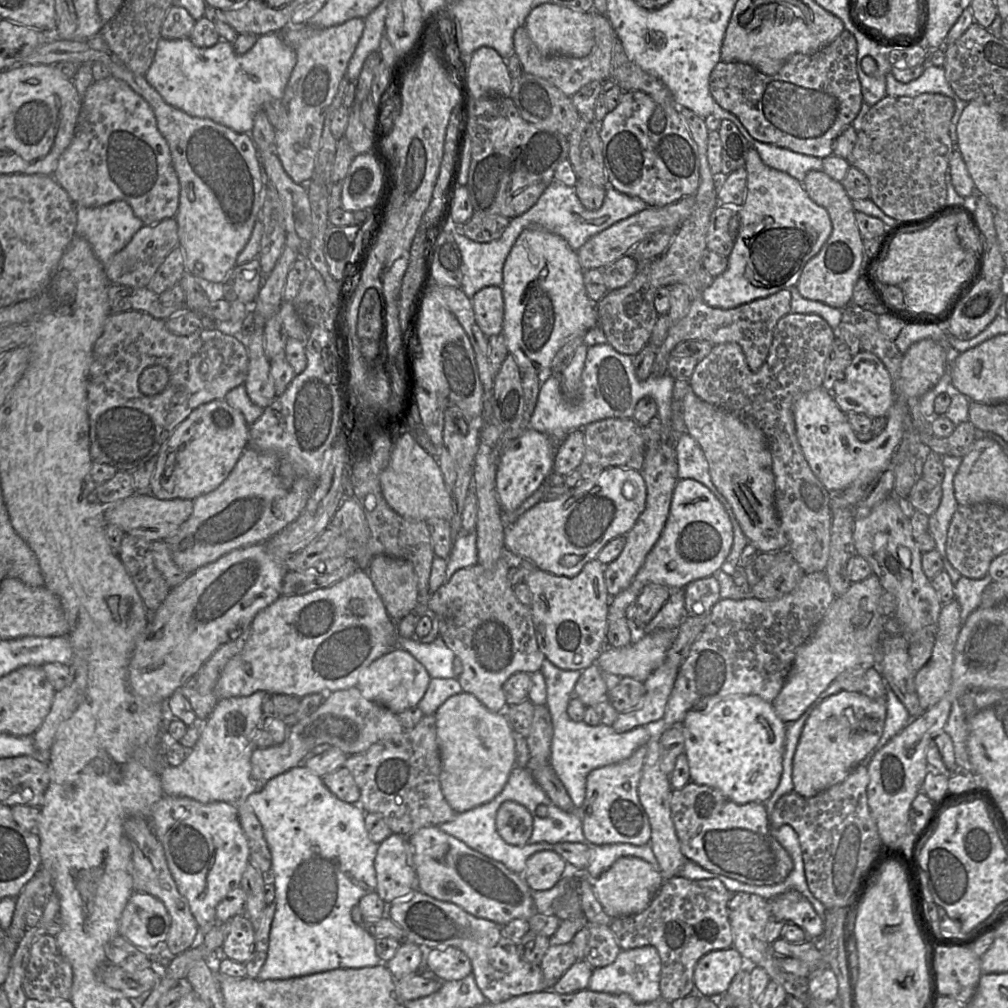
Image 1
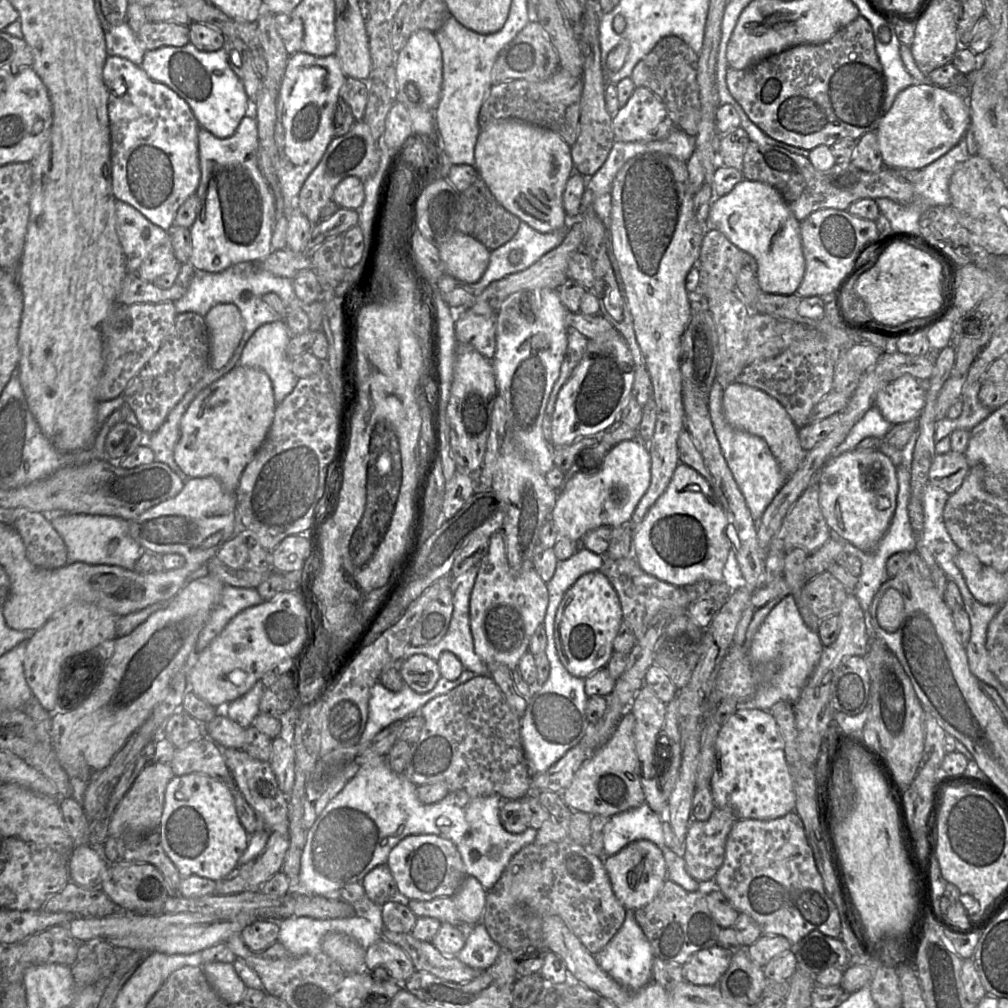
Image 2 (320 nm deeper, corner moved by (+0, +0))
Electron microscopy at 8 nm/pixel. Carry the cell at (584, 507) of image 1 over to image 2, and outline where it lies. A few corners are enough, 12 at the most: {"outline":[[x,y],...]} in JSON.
{"outline":[[634,439],[598,472],[566,475],[551,519],[580,542],[629,523],[650,482],[651,456]]}

